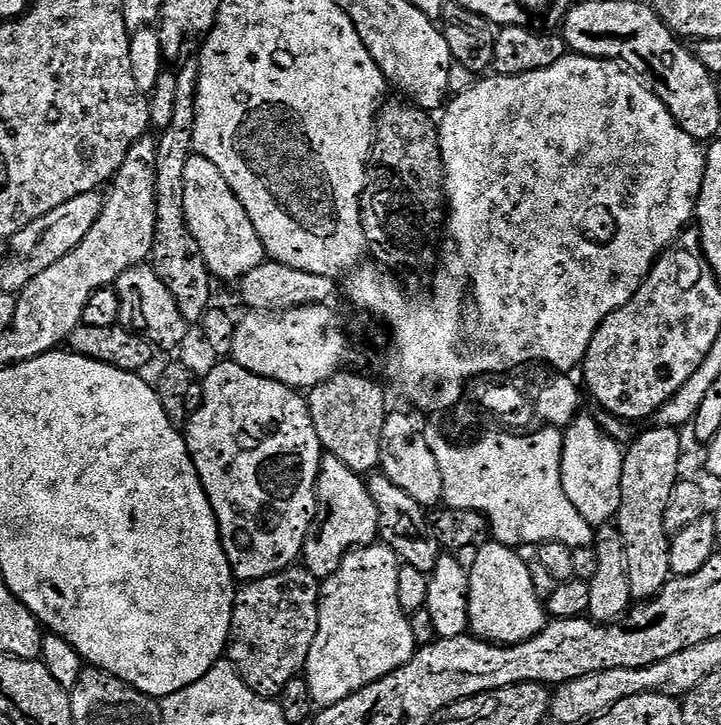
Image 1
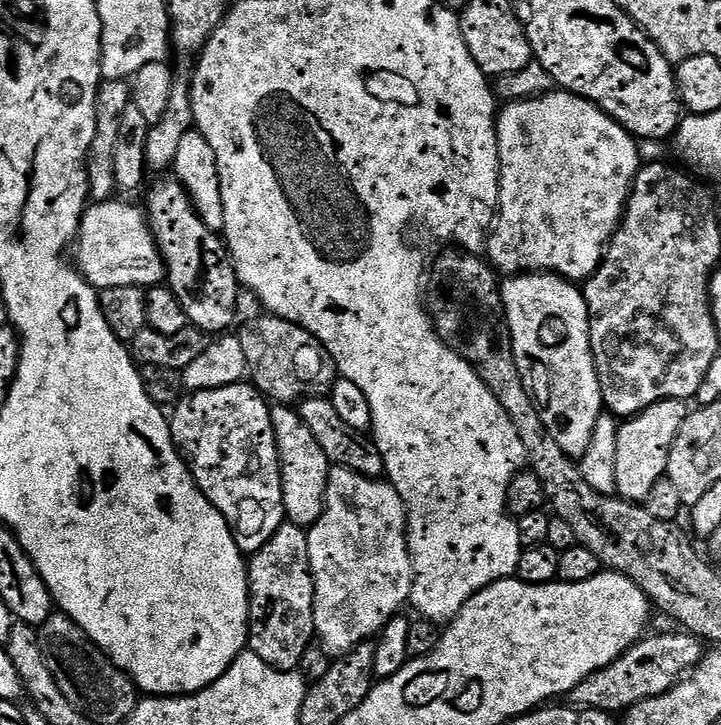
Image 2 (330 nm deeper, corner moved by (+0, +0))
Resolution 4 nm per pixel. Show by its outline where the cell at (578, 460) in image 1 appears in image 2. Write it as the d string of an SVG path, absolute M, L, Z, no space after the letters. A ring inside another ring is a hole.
M517 274L503 281L500 293L504 303L504 316L508 319L508 332L512 336L514 358L518 362L518 370L524 373L524 378L528 381L528 387L542 414L542 422L546 422L546 430L554 434L554 442L558 442L558 446L562 446L568 456L581 458L594 438L598 418L605 411L596 363L592 357L588 307L583 291L563 276Z

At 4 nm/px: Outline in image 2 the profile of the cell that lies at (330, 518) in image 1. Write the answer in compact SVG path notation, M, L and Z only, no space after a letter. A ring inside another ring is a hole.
M273 407L272 425L280 459L284 515L287 523L307 530L318 522L318 518L322 518L330 471L326 450L322 450L322 446L318 446L314 434L310 434L310 429L306 427L306 422L302 422L300 413L295 407Z

